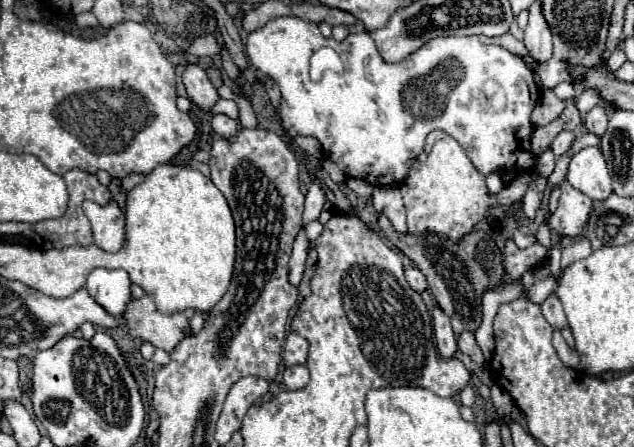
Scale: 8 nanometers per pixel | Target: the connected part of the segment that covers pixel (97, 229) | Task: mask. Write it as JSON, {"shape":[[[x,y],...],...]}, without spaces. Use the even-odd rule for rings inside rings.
{"shape":[[[110,200],[106,206],[96,202],[84,202],[84,212],[92,224],[94,244],[106,252],[118,252],[124,244],[124,226],[126,216],[116,200]]]}

